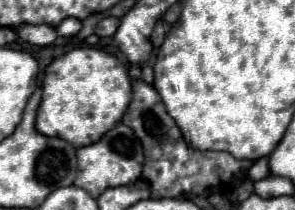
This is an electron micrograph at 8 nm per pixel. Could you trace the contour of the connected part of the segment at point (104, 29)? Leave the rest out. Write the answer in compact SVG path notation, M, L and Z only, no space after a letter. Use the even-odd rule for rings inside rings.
M107 16L107 18L103 18L103 20L97 24L95 34L97 34L97 36L113 36L115 30L117 30L117 26L119 26L119 18Z

